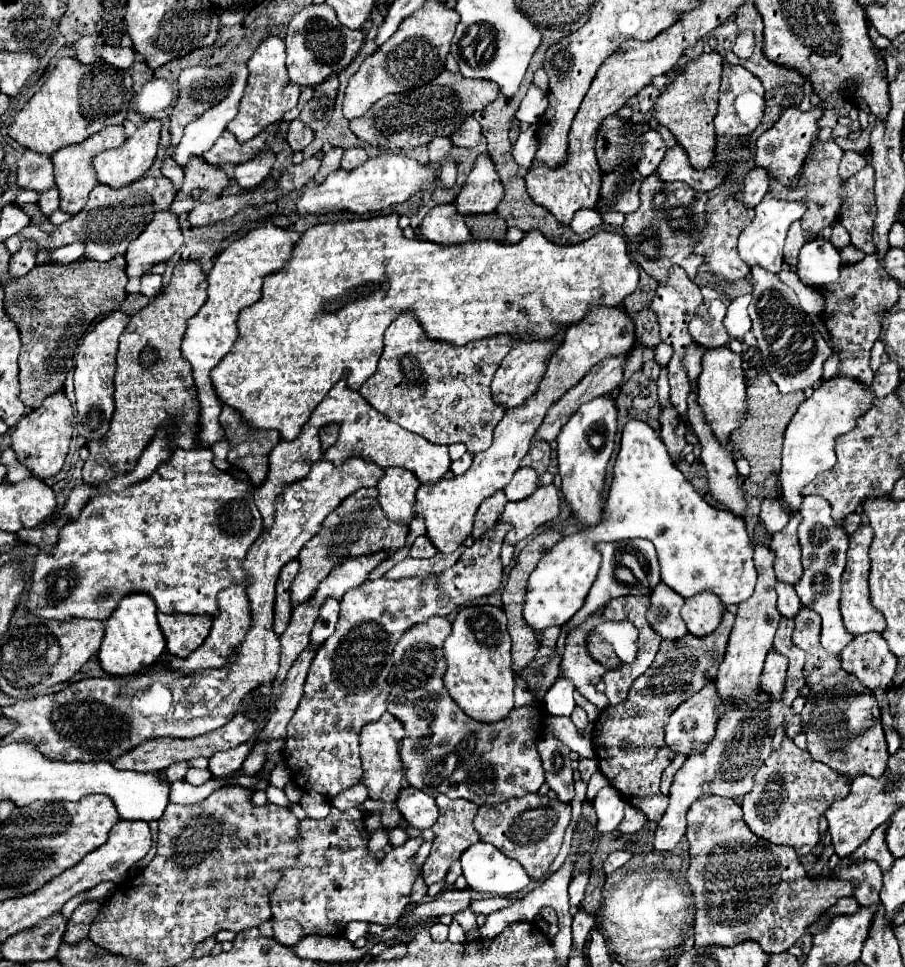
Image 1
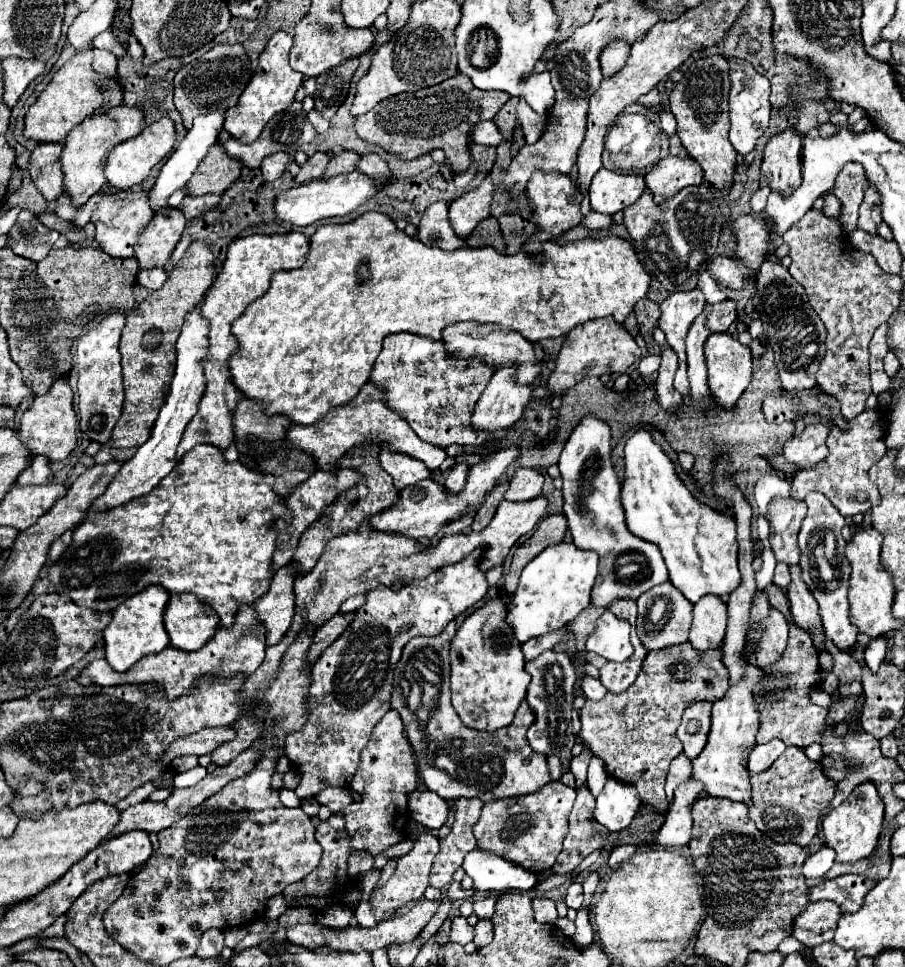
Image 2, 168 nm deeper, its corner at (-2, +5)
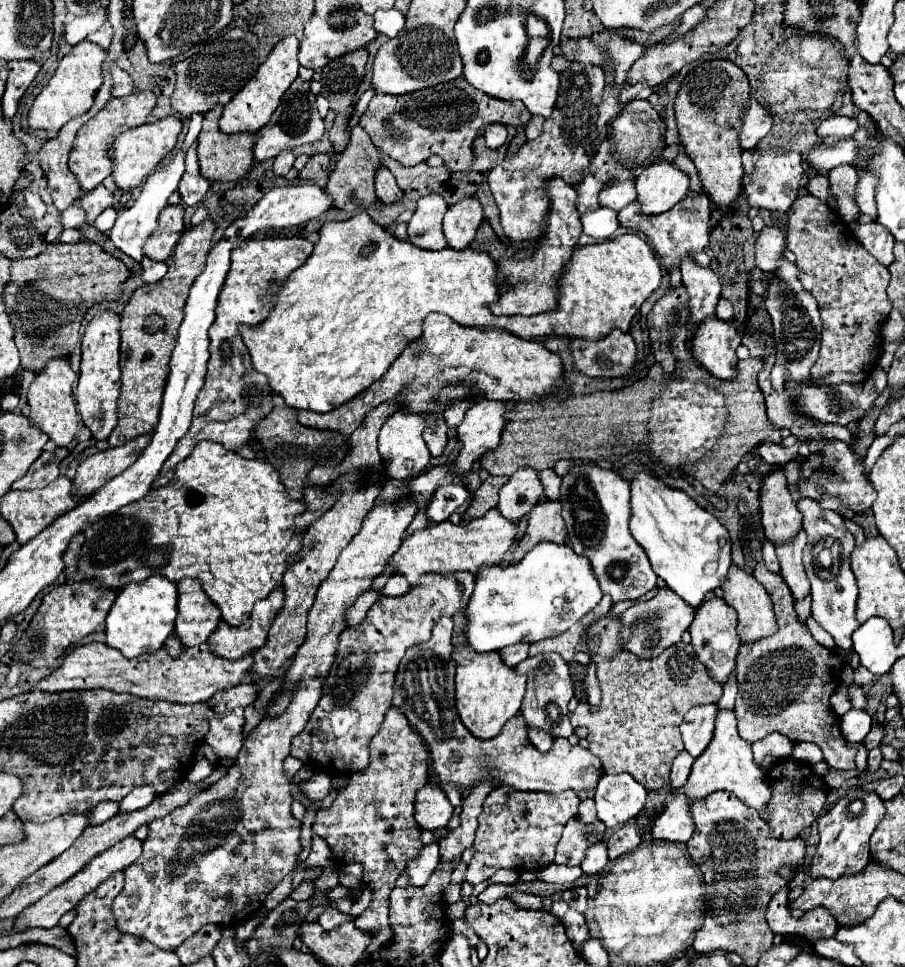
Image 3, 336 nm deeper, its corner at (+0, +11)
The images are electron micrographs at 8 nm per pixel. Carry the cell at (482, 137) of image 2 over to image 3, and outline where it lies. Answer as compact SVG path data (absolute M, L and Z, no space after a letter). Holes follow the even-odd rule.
M488 124L484 128L484 138L486 138L486 146L496 150L500 148L504 142L506 142L506 136L508 136L508 130L502 126L502 124Z

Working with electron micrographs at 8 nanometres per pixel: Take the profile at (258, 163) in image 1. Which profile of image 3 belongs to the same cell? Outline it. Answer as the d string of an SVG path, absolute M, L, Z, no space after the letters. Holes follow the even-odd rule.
M286 150L284 154L278 154L276 160L274 160L276 176L286 176L290 172L290 168L294 166L294 160L296 160L296 154L292 150Z

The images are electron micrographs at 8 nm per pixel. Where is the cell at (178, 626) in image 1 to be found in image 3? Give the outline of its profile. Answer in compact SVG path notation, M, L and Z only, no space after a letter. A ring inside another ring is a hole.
M184 578L178 582L178 618L176 618L176 634L184 642L184 646L198 646L208 640L208 636L216 630L220 622L220 610L212 604L212 600L204 594L200 582L192 578Z

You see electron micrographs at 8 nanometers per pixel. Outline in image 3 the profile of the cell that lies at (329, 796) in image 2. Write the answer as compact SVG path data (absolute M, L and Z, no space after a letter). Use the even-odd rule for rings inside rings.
M316 772L316 774L312 774L312 778L302 780L298 784L298 788L300 788L302 794L306 794L314 802L314 800L324 800L326 798L326 794L330 792L330 784L332 782L330 782L330 776L328 774Z

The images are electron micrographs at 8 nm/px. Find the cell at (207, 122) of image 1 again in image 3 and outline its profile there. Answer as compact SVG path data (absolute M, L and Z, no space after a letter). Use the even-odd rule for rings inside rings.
M196 114L190 118L190 126L188 126L188 134L186 134L186 140L184 140L184 146L182 150L178 150L178 154L174 156L174 160L170 160L168 164L160 166L156 170L156 174L152 174L146 182L144 182L144 188L142 188L142 194L138 196L138 200L134 202L132 208L126 208L118 214L116 218L116 224L114 228L110 230L108 238L114 242L114 246L118 250L122 250L126 256L130 256L132 260L140 262L144 258L144 252L142 252L142 246L146 242L146 238L156 230L158 226L158 214L162 208L168 206L168 196L178 188L178 182L180 182L180 176L184 174L184 154L188 150L190 144L194 144L198 140L198 134L200 134L200 128L202 128L202 116Z

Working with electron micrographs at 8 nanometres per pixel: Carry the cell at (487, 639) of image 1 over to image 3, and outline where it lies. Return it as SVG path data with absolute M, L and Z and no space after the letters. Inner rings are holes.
M470 646L454 650L456 662L456 708L462 724L472 736L480 740L490 740L498 736L504 724L520 712L520 704L526 692L526 678L518 676L508 668L498 652L476 654Z

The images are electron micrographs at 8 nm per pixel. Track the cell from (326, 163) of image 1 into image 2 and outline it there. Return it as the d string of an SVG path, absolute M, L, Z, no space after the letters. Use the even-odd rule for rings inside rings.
M340 152L340 154L336 154L336 156L328 162L328 168L324 170L324 176L322 176L322 178L332 178L332 176L336 176L336 174L356 170L358 158L360 158L360 156L358 156L356 152Z

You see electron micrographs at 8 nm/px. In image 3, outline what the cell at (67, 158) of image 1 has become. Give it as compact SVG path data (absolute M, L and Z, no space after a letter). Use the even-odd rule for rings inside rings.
M146 90L146 92L134 92L130 96L122 96L122 98L112 98L94 118L90 118L80 130L78 136L74 140L74 148L70 152L70 160L68 160L68 168L72 170L72 174L78 178L80 186L84 192L94 190L98 184L102 184L102 180L106 176L112 174L112 160L110 160L110 148L112 142L118 134L122 134L128 128L136 128L146 124L152 108L156 104L156 96L154 92Z

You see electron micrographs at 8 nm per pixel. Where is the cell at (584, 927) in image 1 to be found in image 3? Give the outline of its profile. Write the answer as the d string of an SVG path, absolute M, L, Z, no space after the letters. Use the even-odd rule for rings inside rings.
M600 840L596 842L594 846L590 846L586 850L586 858L584 862L580 864L580 868L584 870L586 876L592 876L592 874L598 874L602 872L602 868L608 864L608 854L606 854L606 844Z

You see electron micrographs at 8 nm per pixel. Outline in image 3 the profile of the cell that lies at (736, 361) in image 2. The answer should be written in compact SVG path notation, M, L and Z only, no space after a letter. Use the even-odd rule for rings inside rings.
M708 318L704 328L696 330L690 338L692 356L716 378L728 380L736 376L736 348L740 346L740 334L728 322Z

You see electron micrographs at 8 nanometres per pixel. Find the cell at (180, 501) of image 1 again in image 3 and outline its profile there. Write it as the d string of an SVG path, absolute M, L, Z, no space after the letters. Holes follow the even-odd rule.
M200 442L194 448L194 452L184 462L180 462L176 466L176 476L174 476L174 480L168 486L158 488L158 490L150 490L150 494L144 496L142 500L124 506L122 510L118 510L118 514L114 514L110 518L102 518L96 526L92 526L90 530L84 532L86 542L84 542L84 548L82 548L82 558L84 558L82 560L82 574L96 578L100 584L104 584L104 586L108 586L112 590L122 590L126 584L130 584L130 582L142 582L144 578L154 576L154 574L162 574L162 576L166 576L172 582L180 582L186 576L188 578L196 578L196 580L202 582L202 588L208 594L208 598L222 610L224 622L228 622L230 626L240 626L242 622L246 622L250 618L250 612L252 612L252 606L254 606L256 600L266 598L272 590L276 590L276 588L282 586L282 574L294 562L294 556L302 548L302 534L296 534L294 518L298 514L302 514L304 510L306 510L304 502L292 500L286 494L286 488L284 488L284 484L282 484L282 480L278 476L278 470L270 462L264 462L264 460L246 460L238 452L226 450L218 442Z

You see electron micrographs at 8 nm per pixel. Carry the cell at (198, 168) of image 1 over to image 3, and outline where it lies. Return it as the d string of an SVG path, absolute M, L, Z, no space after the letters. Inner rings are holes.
M216 108L212 112L206 112L202 132L198 138L198 160L200 160L200 172L210 182L214 180L242 180L250 174L254 166L254 142L256 134L224 134L216 126Z

